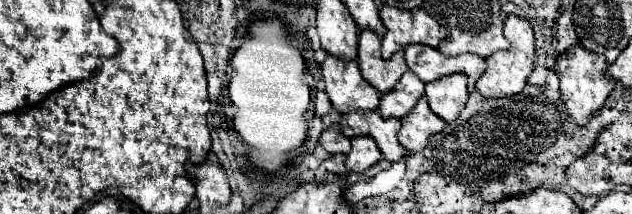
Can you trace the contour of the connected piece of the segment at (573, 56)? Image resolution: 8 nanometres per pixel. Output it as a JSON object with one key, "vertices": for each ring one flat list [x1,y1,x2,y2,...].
{"vertices":[[579,43,571,45,569,49,565,49,557,57,555,75,559,79,561,93,563,93,569,117,573,121,577,121,577,125,585,125,585,121,589,121,589,117,593,117,593,113,599,113,599,109,605,103,607,95,615,87,615,79,607,75,607,61,605,61,605,57,585,49]]}

